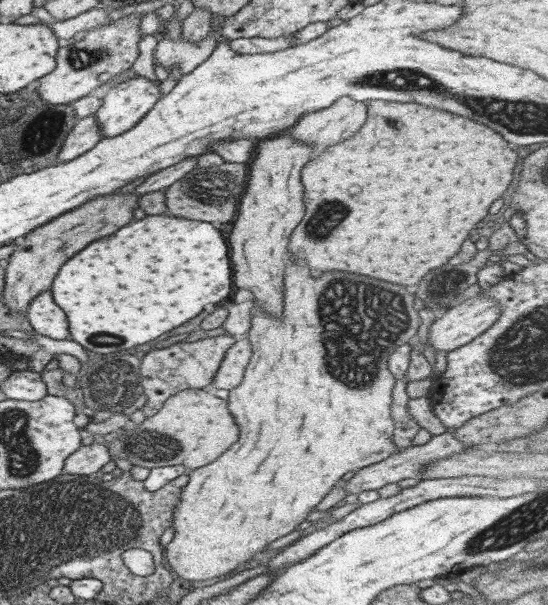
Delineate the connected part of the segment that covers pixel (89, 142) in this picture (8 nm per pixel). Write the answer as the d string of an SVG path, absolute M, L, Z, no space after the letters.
M94 114L78 119L63 139L57 160L59 160L59 163L71 160L90 150L99 139L99 126L95 122Z

